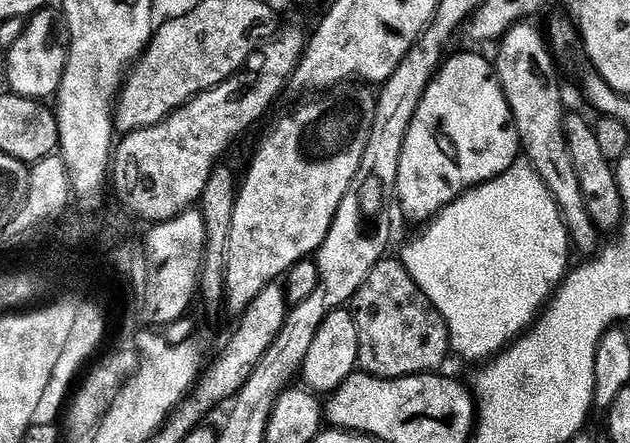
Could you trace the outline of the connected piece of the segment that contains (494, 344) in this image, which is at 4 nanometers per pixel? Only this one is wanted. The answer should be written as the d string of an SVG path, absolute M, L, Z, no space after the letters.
M512 167L509 172L502 173L501 176L485 182L478 189L458 197L451 206L443 210L424 228L428 229L416 241L409 242L404 247L403 254L401 254L403 266L407 268L411 278L421 287L421 291L425 291L427 298L433 302L439 314L445 319L447 332L451 335L451 349L454 352L459 352L467 361L486 362L502 353L516 339L522 337L536 323L537 318L542 314L559 286L563 284L563 279L569 272L569 264L567 265L567 236L569 236L569 230L563 223L563 215L559 212L549 187L545 187L542 181L538 179L530 181L527 178L526 171L519 168Z

